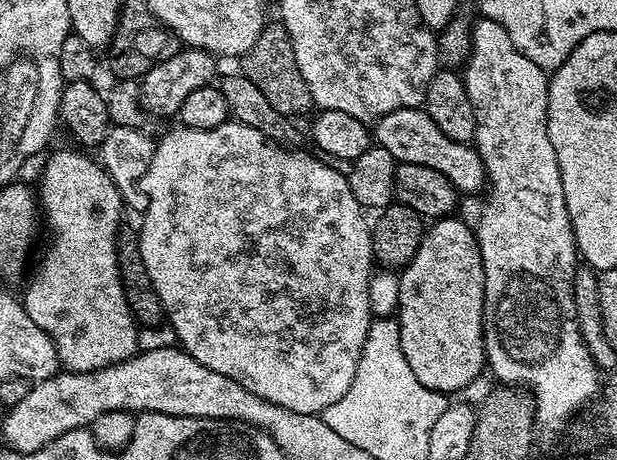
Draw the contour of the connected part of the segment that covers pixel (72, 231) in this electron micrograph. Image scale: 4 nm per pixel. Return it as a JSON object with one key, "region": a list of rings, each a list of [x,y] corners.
{"region":[[[62,149],[59,153],[52,154],[42,169],[42,182],[36,185],[45,212],[46,209],[50,212],[50,218],[47,221],[45,218],[44,221],[45,228],[47,225],[54,234],[50,237],[50,246],[47,247],[38,270],[29,274],[30,282],[29,277],[25,282],[26,294],[21,294],[20,300],[28,319],[32,319],[32,323],[36,323],[36,327],[40,327],[40,331],[44,331],[52,339],[58,352],[59,366],[68,373],[87,373],[133,357],[140,349],[140,329],[134,316],[130,314],[116,259],[118,230],[123,224],[122,213],[124,214],[122,196],[95,158],[93,161],[92,158],[77,153],[82,151],[74,149]]]}

